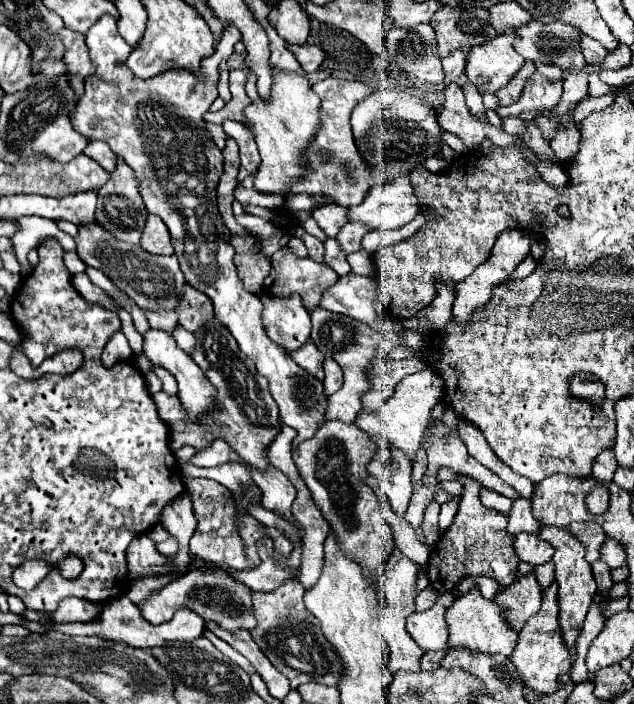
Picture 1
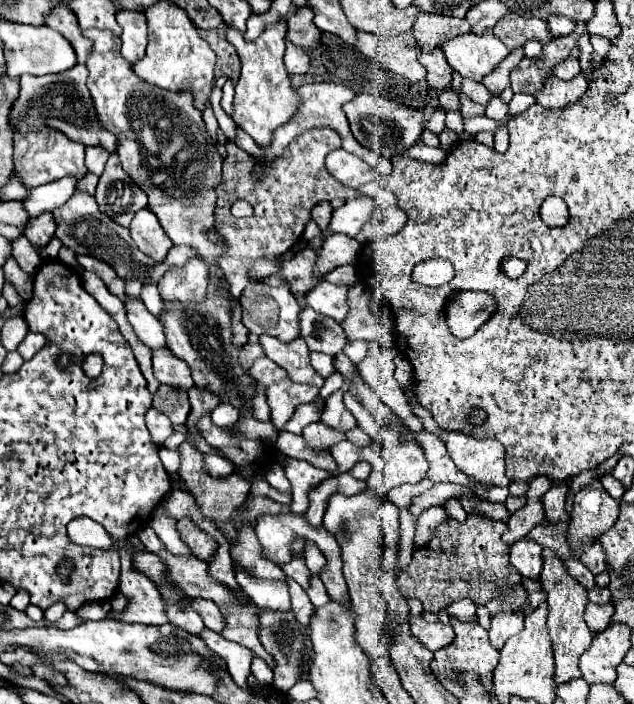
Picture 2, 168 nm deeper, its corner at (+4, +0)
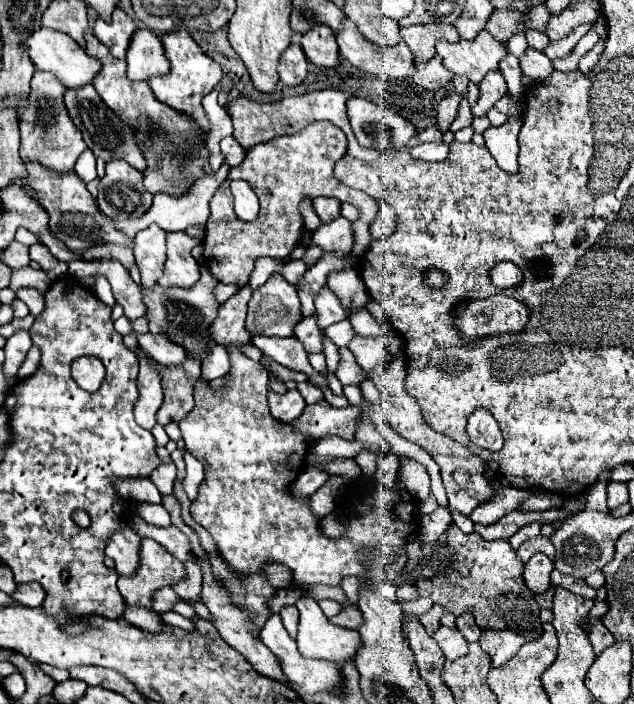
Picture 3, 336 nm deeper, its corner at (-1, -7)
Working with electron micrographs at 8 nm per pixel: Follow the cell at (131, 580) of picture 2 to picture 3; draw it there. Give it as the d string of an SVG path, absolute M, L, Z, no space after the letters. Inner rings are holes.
M124 524L120 532L114 532L106 542L106 556L110 556L116 562L118 574L132 574L138 566L138 546L140 536Z

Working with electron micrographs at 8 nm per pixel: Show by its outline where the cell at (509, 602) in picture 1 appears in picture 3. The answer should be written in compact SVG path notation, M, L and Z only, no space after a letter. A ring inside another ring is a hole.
M484 630L478 642L480 648L490 654L492 666L500 666L510 660L526 640L512 630Z

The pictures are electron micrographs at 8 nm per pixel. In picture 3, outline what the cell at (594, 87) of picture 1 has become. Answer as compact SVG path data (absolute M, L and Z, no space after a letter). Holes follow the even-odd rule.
M526 48L524 56L520 56L520 68L522 68L522 74L528 76L532 82L540 82L540 80L544 82L554 72L554 66L544 56L544 52L538 52L532 48Z

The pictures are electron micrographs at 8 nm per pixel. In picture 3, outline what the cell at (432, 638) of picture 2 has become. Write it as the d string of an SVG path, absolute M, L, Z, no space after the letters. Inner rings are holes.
M440 626L440 630L434 634L434 640L448 660L456 660L468 654L468 642L456 628Z

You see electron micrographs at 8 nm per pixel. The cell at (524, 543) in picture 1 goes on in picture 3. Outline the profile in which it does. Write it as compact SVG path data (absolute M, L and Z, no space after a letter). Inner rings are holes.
M534 554L528 564L524 566L524 582L534 594L542 594L550 588L550 572L554 570L554 564L548 556Z

